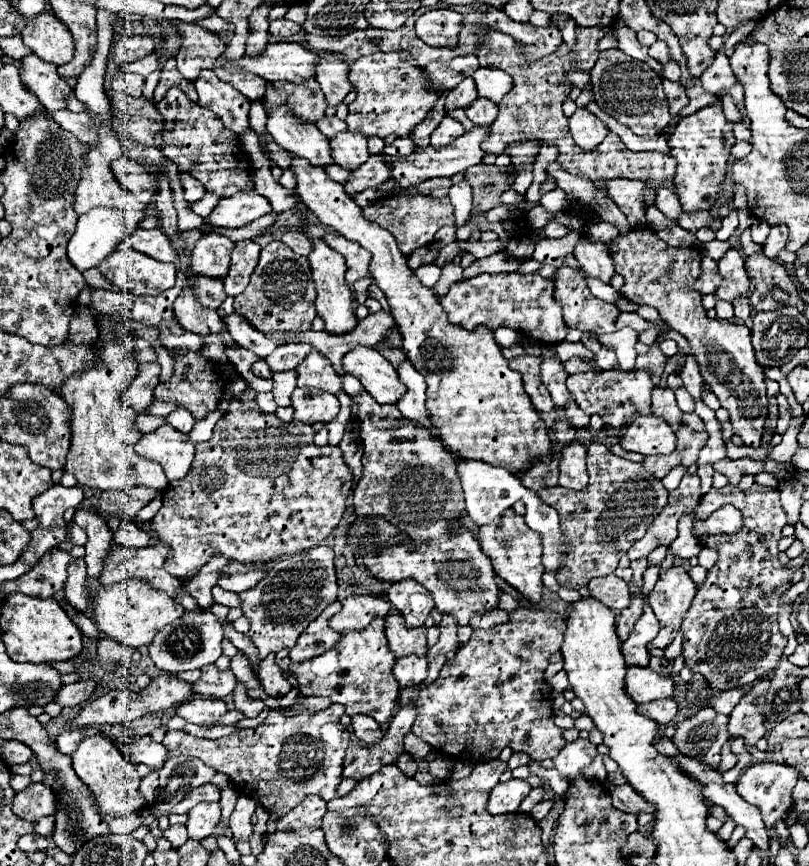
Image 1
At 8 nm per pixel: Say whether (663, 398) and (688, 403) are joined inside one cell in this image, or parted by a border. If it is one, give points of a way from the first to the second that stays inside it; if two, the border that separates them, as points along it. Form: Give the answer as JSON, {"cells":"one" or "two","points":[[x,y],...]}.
{"cells":"two","points":[[675,391],[675,397],[678,406],[680,407],[680,410],[683,413]]}

